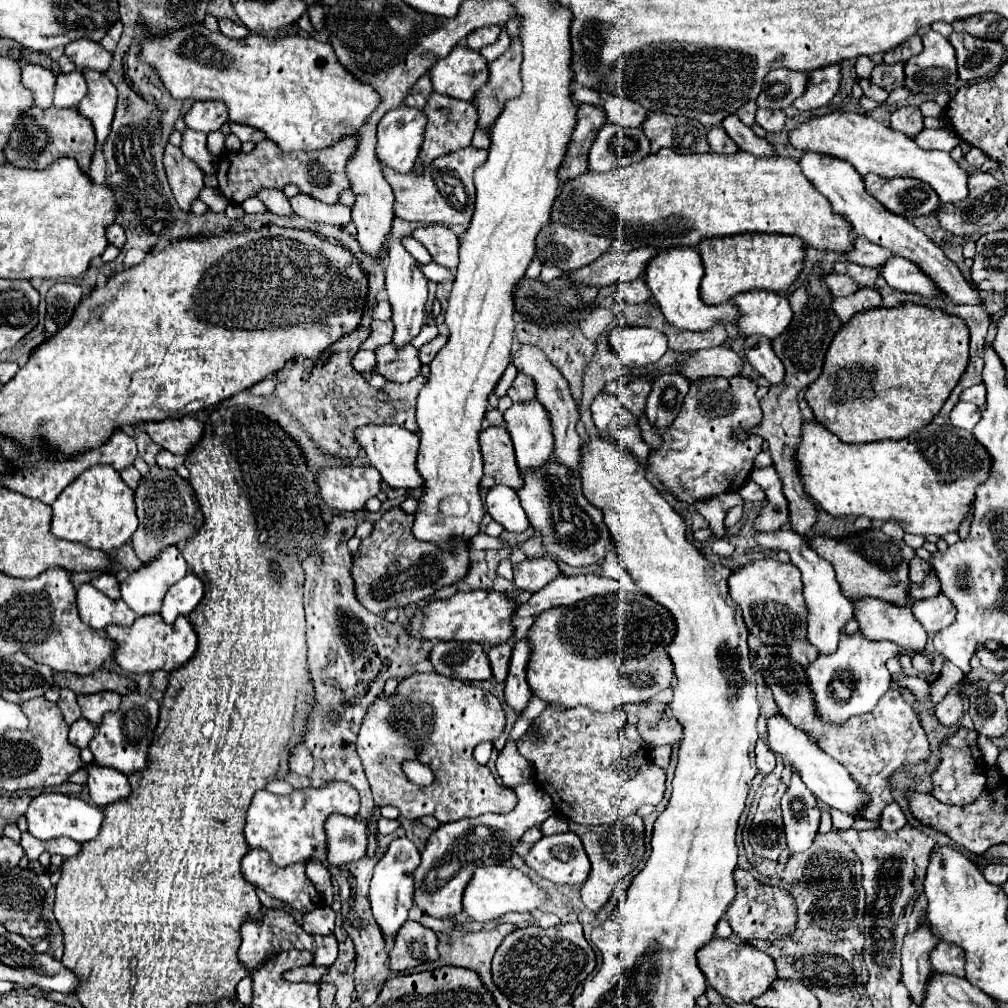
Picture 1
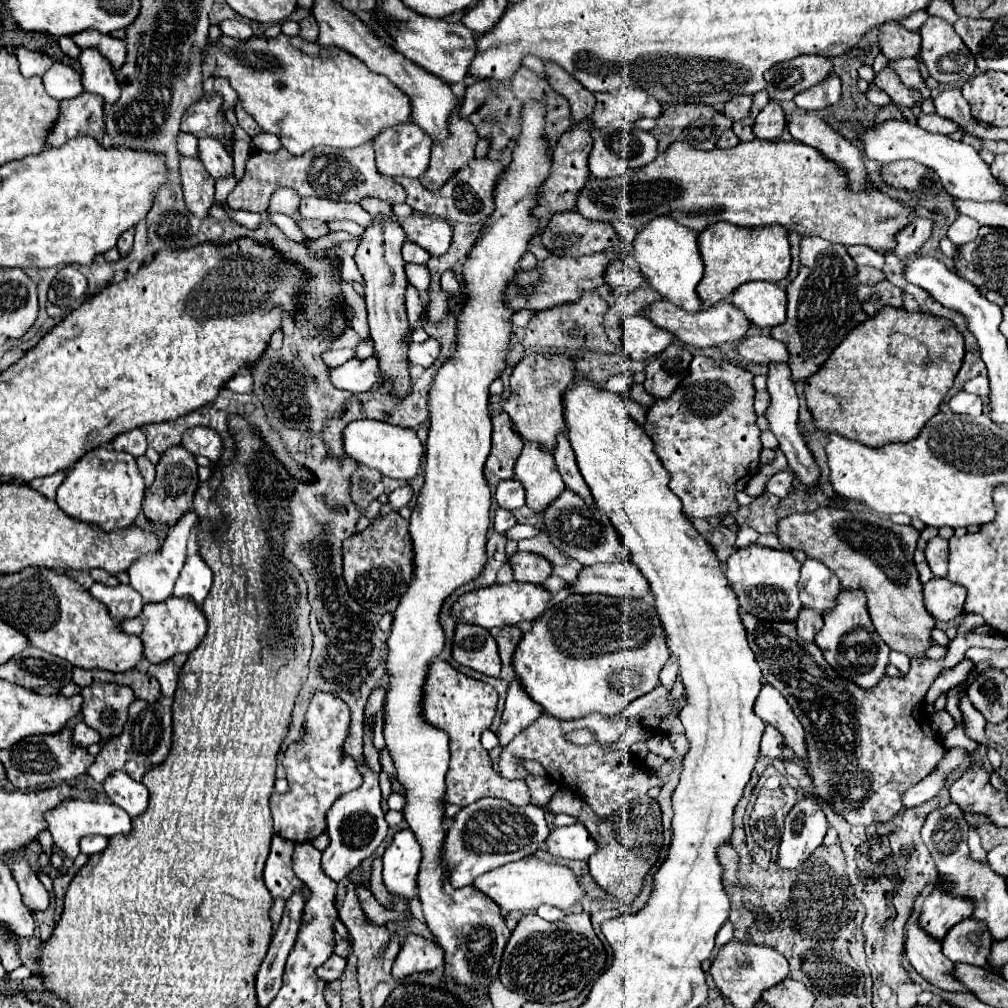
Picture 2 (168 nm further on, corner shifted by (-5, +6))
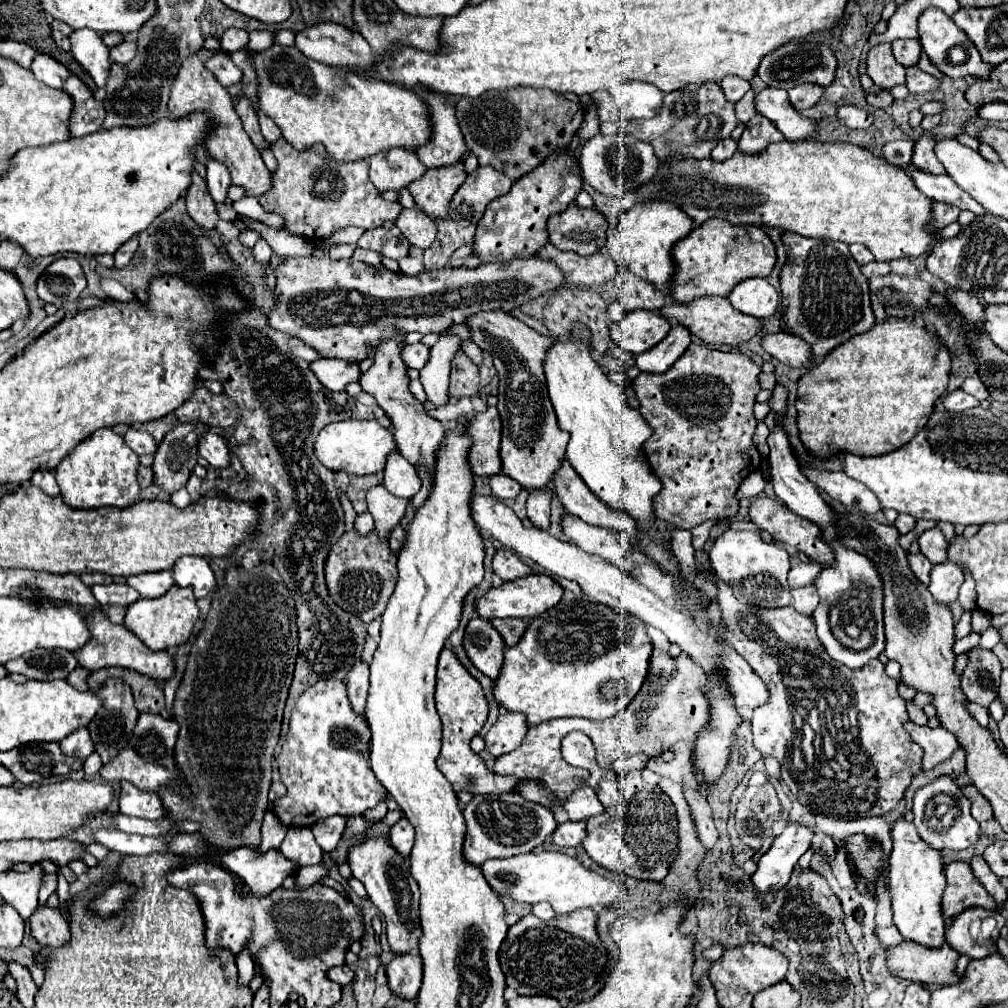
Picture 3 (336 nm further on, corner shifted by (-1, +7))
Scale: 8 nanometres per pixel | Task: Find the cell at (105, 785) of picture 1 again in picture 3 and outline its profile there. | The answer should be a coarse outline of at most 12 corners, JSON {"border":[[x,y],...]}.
{"border":[[120,783],[120,813],[158,821],[162,799],[132,783]]}

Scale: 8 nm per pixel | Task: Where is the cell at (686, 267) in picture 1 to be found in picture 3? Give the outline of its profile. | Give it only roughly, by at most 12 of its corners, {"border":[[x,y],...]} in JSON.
{"border":[[668,201],[620,213],[605,247],[654,285],[674,275],[670,249],[694,221]]}

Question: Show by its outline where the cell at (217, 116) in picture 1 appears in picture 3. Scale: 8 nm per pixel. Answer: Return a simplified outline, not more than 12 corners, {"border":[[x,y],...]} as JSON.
{"border":[[216,51],[206,69],[224,85],[236,85],[242,71],[226,51]]}

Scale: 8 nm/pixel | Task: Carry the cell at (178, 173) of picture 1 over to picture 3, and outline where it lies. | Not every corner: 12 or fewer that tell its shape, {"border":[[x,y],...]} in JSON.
{"border":[[194,173],[186,193],[188,215],[202,229],[220,219],[206,181]]}

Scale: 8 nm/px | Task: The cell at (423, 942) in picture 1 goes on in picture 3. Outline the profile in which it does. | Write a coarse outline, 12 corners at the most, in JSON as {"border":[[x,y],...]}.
{"border":[[394,955],[386,977],[394,995],[414,1001],[422,957]]}

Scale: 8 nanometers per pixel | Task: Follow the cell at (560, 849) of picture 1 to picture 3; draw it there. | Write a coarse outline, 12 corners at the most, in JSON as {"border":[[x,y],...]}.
{"border":[[566,821],[556,827],[558,847],[576,847],[586,835],[584,821]]}

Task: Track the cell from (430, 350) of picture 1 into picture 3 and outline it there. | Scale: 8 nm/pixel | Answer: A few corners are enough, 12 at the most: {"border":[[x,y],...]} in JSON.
{"border":[[422,343],[404,345],[400,357],[408,367],[420,371],[428,363]]}

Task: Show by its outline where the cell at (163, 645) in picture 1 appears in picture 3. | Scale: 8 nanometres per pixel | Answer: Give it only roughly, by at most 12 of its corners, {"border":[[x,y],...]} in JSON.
{"border":[[192,587],[128,607],[126,629],[152,651],[190,639],[200,617]]}

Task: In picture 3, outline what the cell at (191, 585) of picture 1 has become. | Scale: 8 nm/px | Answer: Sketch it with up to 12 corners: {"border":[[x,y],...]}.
{"border":[[180,557],[174,583],[206,597],[216,587],[204,557]]}

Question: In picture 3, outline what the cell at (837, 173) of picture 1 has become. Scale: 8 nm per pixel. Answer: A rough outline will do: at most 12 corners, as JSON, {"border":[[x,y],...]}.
{"border":[[762,89],[756,111],[788,141],[802,141],[816,123],[790,105],[784,89]]}

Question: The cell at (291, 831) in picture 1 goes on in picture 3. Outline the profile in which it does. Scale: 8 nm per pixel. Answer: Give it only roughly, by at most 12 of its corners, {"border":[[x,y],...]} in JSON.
{"border":[[346,681],[298,697],[276,757],[288,827],[362,815],[388,791]]}

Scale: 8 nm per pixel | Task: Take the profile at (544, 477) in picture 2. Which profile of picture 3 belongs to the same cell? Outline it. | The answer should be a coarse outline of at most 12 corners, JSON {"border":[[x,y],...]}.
{"border":[[530,491],[526,509],[536,529],[550,529],[550,493]]}

